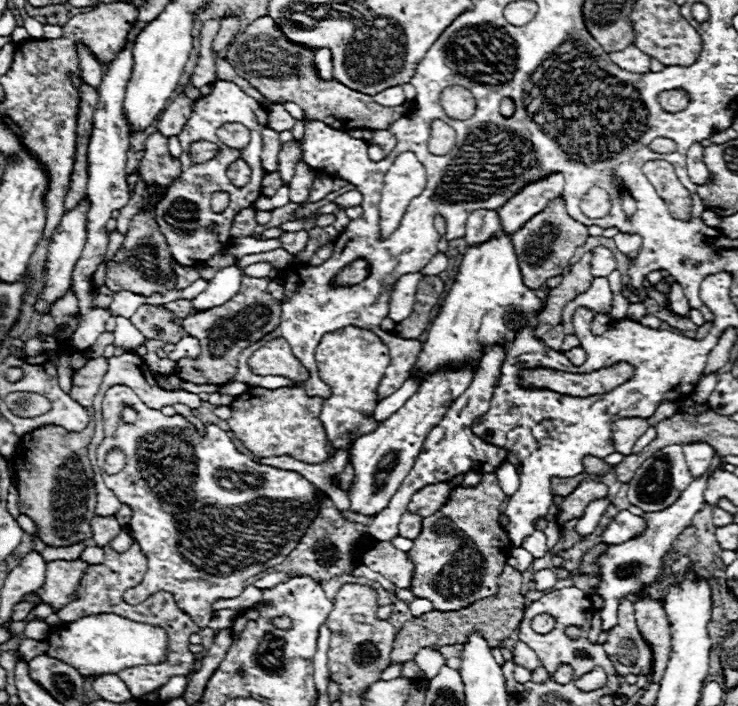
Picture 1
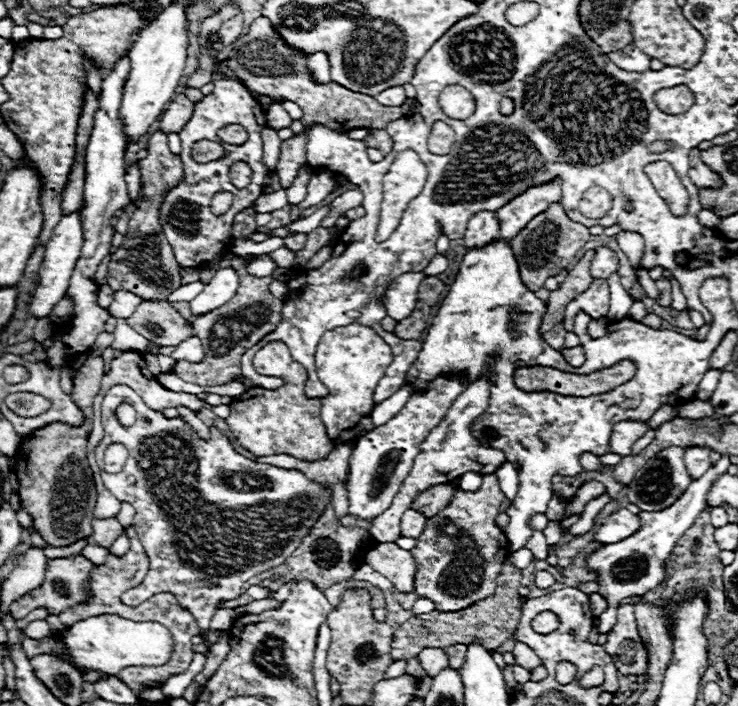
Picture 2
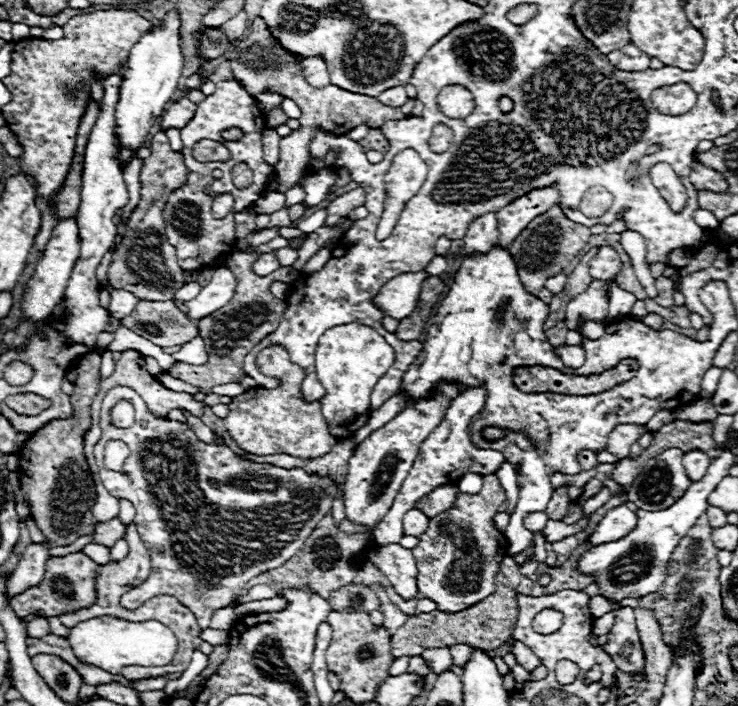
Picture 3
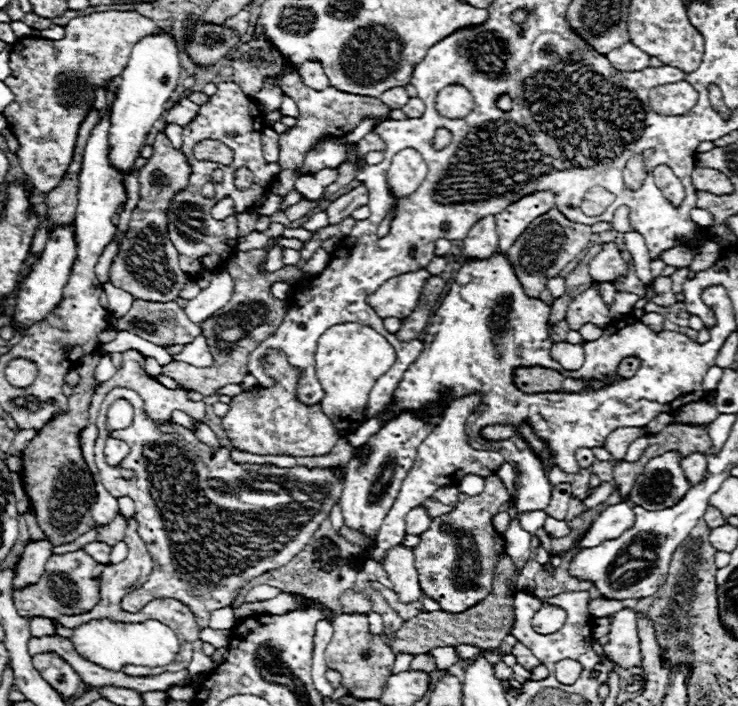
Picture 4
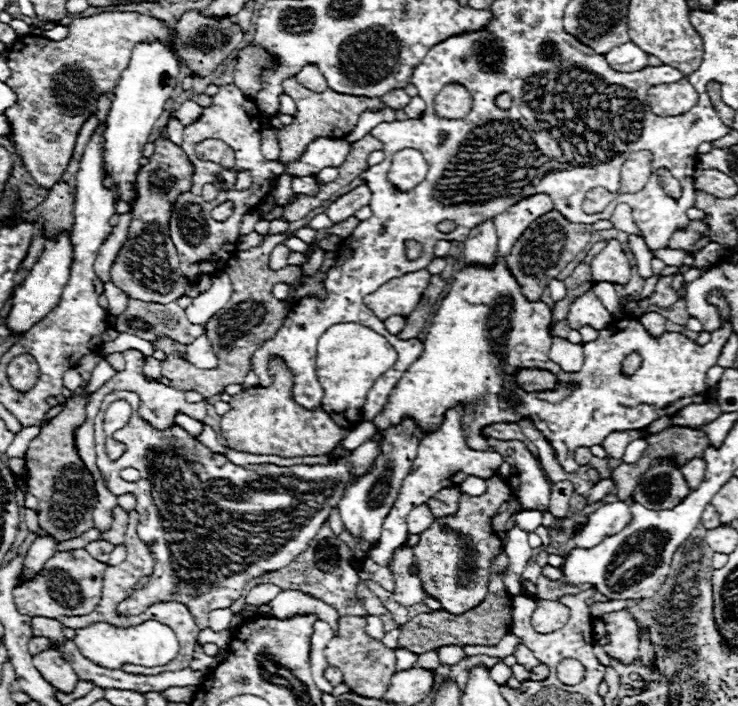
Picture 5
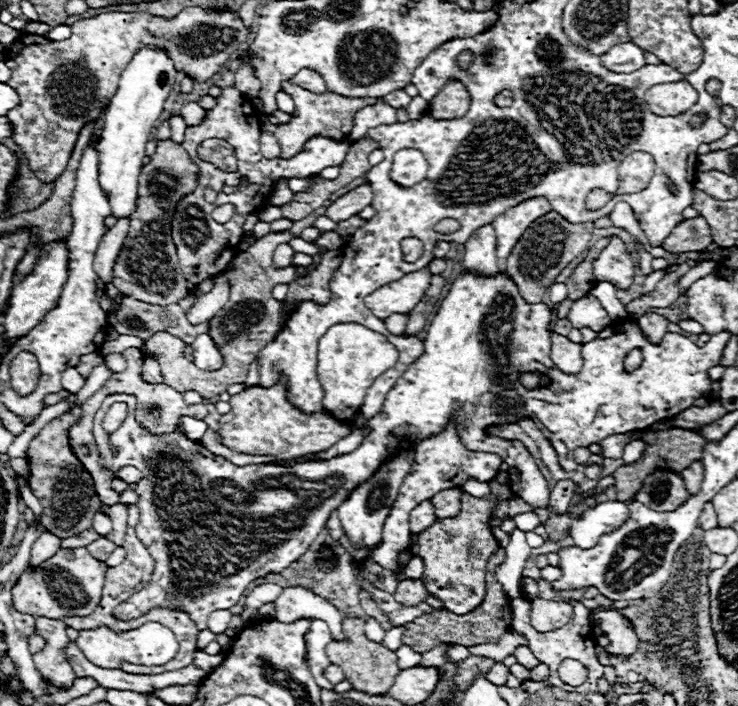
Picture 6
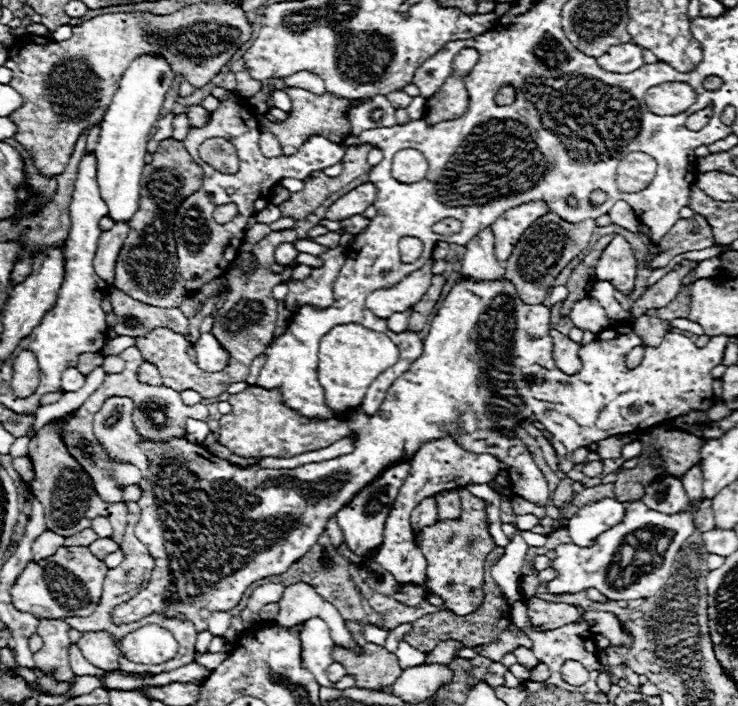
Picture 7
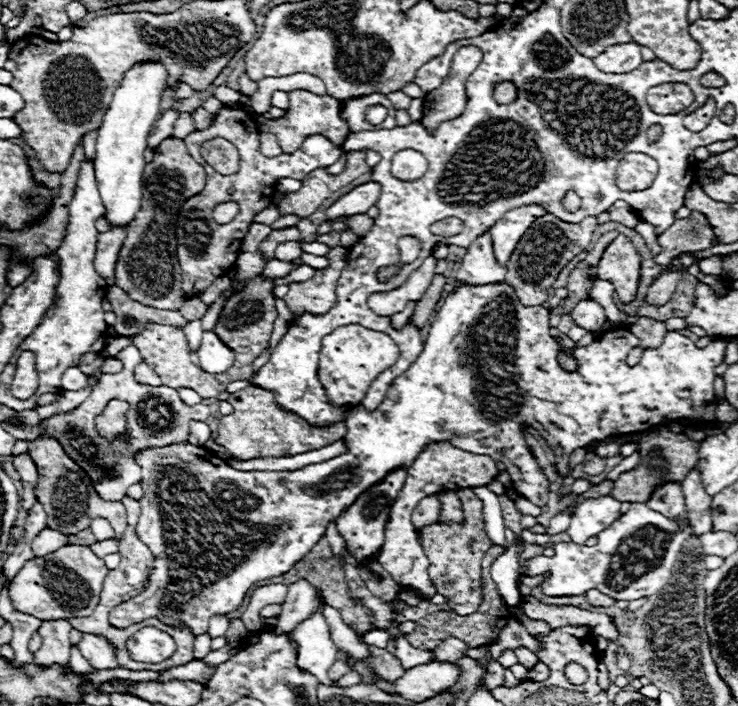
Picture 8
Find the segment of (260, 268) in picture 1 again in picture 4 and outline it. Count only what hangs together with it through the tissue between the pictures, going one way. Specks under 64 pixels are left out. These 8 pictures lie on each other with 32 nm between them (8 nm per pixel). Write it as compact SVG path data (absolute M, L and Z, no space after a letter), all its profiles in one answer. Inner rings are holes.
M274 246L270 252L268 252L268 260L266 260L266 264L264 264L264 270L266 272L276 272L276 270L280 270L280 268L284 268L284 256L282 256L282 252L284 252L284 248L282 246Z

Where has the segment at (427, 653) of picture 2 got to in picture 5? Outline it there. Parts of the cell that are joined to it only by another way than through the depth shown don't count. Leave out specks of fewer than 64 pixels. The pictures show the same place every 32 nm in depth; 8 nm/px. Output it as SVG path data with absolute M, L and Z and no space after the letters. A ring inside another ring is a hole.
M444 646L440 648L440 660L442 664L458 664L460 660L464 660L466 652L462 646Z

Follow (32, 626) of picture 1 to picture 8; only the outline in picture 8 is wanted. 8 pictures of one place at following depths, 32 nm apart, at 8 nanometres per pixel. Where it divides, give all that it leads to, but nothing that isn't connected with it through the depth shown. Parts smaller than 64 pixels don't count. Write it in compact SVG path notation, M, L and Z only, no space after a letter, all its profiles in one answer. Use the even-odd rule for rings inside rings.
M42 620L38 634L42 636L42 646L34 654L34 662L40 666L60 664L66 666L70 660L70 630L72 624L68 620Z

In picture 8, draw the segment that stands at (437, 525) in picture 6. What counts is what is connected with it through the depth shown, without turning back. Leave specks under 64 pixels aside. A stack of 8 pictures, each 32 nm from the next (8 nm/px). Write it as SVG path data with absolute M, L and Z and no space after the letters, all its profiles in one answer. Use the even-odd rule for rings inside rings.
M470 488L456 492L462 500L464 510L464 522L436 522L430 526L424 526L418 530L418 538L422 544L422 550L426 558L430 560L430 580L436 586L438 594L446 596L450 602L450 608L460 614L468 616L476 612L476 608L482 602L482 558L486 550L492 546L490 538L484 532L484 512L482 512L482 500L476 498L476 494Z

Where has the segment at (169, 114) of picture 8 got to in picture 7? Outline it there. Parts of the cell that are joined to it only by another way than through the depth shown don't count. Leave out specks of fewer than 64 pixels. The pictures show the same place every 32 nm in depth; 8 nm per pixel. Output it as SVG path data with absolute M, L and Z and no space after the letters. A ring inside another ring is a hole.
M168 112L166 116L162 116L158 122L156 122L156 130L154 130L154 134L152 134L152 138L148 140L148 152L156 152L156 148L158 148L158 144L162 142L162 140L166 140L166 138L172 138L172 120L176 118L176 114L172 114L172 112Z

